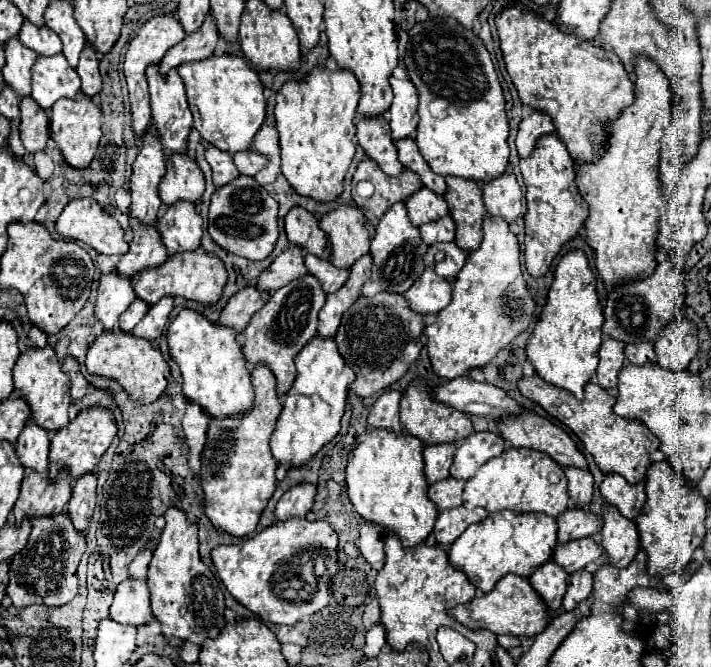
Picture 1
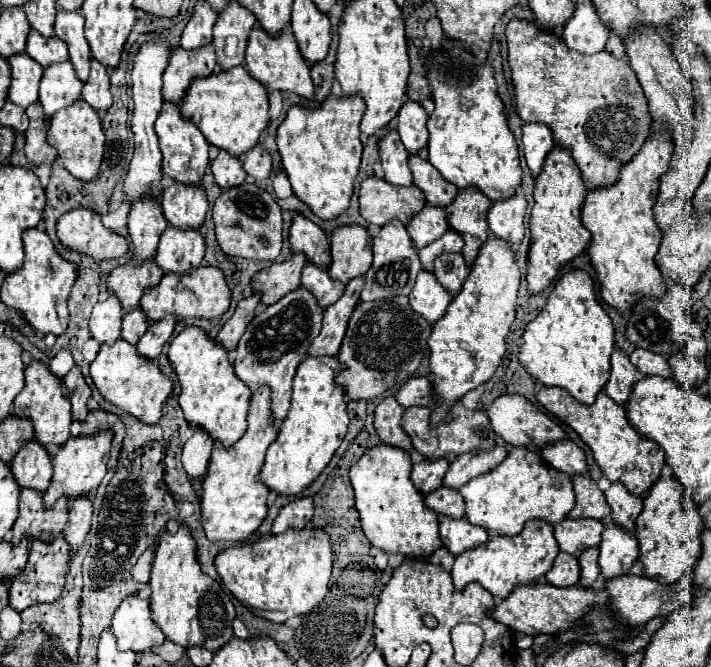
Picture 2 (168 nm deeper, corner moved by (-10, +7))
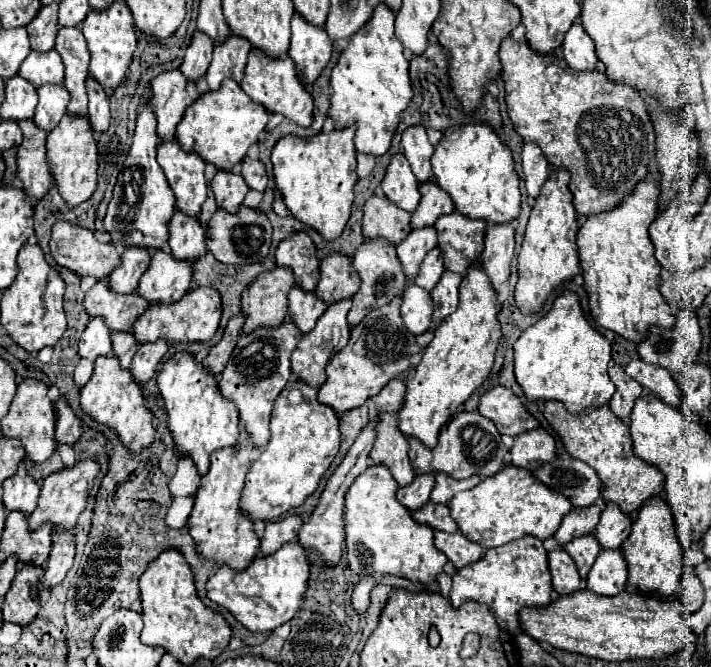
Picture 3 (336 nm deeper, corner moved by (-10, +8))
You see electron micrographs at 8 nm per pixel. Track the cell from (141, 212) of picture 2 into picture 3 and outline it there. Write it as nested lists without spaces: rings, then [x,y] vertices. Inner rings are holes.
[[[124,250],[122,252],[122,264],[114,274],[110,274],[110,290],[116,294],[132,294],[138,288],[138,282],[142,274],[148,270],[150,264],[150,252],[148,250]]]

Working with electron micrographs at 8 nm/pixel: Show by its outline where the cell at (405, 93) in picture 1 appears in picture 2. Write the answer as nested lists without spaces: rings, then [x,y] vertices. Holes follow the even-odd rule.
[[[406,99],[398,113],[398,135],[408,149],[408,153],[418,153],[422,147],[426,147],[428,131],[426,131],[428,115],[424,107],[418,101]]]

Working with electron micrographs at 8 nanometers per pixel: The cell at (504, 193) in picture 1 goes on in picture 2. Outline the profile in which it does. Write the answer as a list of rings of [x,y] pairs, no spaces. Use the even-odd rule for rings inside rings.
[[[518,189],[508,199],[494,201],[488,211],[490,231],[500,239],[506,239],[512,245],[518,245],[524,237],[526,207],[528,207],[528,203],[526,203],[522,189]]]

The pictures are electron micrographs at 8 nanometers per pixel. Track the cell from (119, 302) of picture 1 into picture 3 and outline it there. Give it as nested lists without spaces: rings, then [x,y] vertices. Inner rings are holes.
[[[92,318],[80,336],[78,356],[86,360],[96,360],[98,356],[110,354],[110,330],[102,326],[102,318]]]

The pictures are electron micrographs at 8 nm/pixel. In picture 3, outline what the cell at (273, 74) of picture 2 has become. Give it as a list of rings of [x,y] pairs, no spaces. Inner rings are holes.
[[[248,54],[248,66],[246,66],[246,76],[242,80],[242,90],[258,104],[262,104],[268,112],[282,114],[284,118],[296,122],[298,126],[306,128],[312,124],[312,106],[314,100],[310,92],[304,88],[300,82],[294,62],[290,58],[278,58],[278,62],[270,62],[270,58],[262,58],[262,54]]]

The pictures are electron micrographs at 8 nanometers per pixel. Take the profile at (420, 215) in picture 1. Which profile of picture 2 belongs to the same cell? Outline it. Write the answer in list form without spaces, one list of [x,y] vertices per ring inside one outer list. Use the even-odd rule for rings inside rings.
[[[424,205],[424,209],[418,211],[408,223],[410,239],[414,239],[416,247],[420,249],[426,243],[438,239],[446,229],[448,229],[446,207],[438,207],[438,205]]]

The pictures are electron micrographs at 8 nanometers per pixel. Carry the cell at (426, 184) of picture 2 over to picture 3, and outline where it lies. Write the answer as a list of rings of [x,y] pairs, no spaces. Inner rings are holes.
[[[430,182],[430,186],[420,186],[420,194],[422,194],[420,206],[412,214],[412,220],[410,220],[412,230],[424,228],[424,226],[434,226],[434,222],[442,214],[454,212],[454,204],[450,202],[450,196],[446,192],[442,192],[438,184]]]

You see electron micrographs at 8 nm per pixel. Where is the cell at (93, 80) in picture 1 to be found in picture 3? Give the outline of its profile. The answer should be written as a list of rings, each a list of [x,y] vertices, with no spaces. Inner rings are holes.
[[[88,78],[86,88],[88,88],[90,126],[96,134],[102,134],[108,130],[108,122],[110,122],[110,100],[108,100],[106,92],[102,90],[102,86],[98,86],[98,82],[94,82],[92,78]]]

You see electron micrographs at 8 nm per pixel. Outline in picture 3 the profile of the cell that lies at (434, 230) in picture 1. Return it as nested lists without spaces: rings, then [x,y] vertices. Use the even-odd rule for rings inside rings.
[[[434,248],[434,250],[424,258],[424,262],[422,262],[422,270],[420,270],[418,278],[416,278],[416,286],[432,292],[432,288],[438,284],[438,280],[440,280],[440,276],[442,276],[442,272],[444,272],[442,258],[440,258],[440,254],[438,254],[438,248]]]

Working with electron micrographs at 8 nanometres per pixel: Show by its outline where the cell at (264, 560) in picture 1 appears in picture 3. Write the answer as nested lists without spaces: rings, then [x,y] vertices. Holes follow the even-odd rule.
[[[288,542],[272,556],[256,558],[242,572],[234,572],[228,566],[216,568],[214,576],[206,582],[206,592],[216,606],[226,608],[250,632],[272,632],[290,622],[300,608],[308,588],[308,576],[310,564],[306,560],[306,550],[302,550],[296,542]]]

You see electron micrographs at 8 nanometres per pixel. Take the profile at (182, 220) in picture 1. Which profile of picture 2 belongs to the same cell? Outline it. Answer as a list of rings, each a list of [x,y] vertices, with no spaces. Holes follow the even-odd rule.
[[[166,227],[160,237],[156,261],[164,273],[186,273],[202,263],[206,241],[200,229],[178,229]]]

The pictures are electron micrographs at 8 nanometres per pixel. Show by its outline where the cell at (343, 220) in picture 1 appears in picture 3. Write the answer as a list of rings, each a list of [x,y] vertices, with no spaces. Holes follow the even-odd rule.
[[[330,254],[320,262],[320,280],[314,294],[324,304],[334,304],[342,298],[352,298],[358,292],[358,274],[350,270],[350,258]]]

